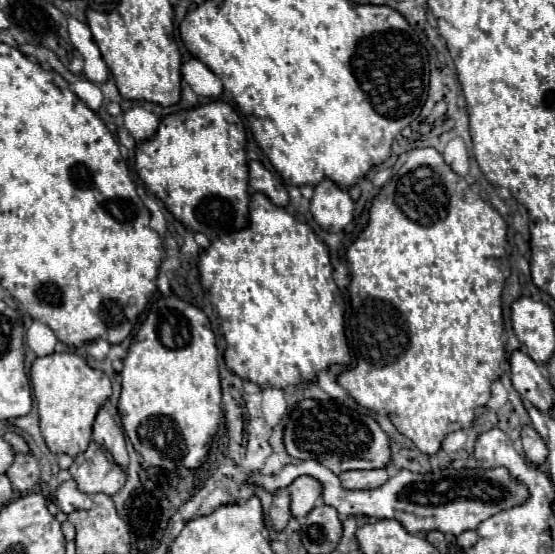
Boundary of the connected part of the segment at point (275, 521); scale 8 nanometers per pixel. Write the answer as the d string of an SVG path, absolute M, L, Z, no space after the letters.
M278 491L274 495L274 503L270 507L270 521L272 521L272 527L274 531L282 531L288 521L290 521L290 493L288 491Z

